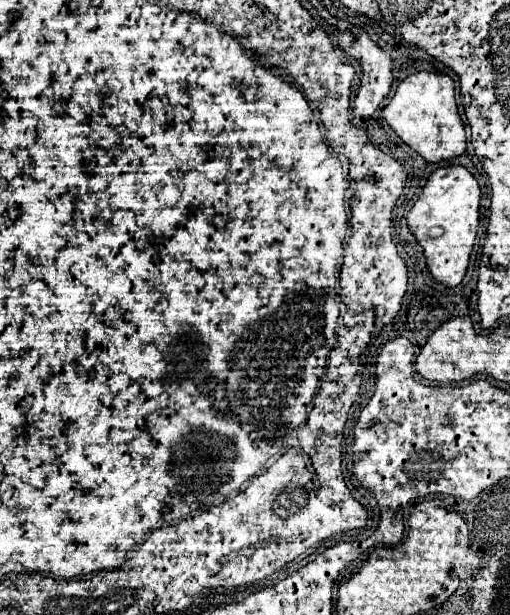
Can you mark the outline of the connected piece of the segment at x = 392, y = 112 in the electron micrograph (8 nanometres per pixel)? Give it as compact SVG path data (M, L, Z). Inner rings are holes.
M415 73L399 83L395 95L381 111L383 121L403 143L415 149L427 163L441 163L465 153L465 129L455 103L453 79L443 73Z

